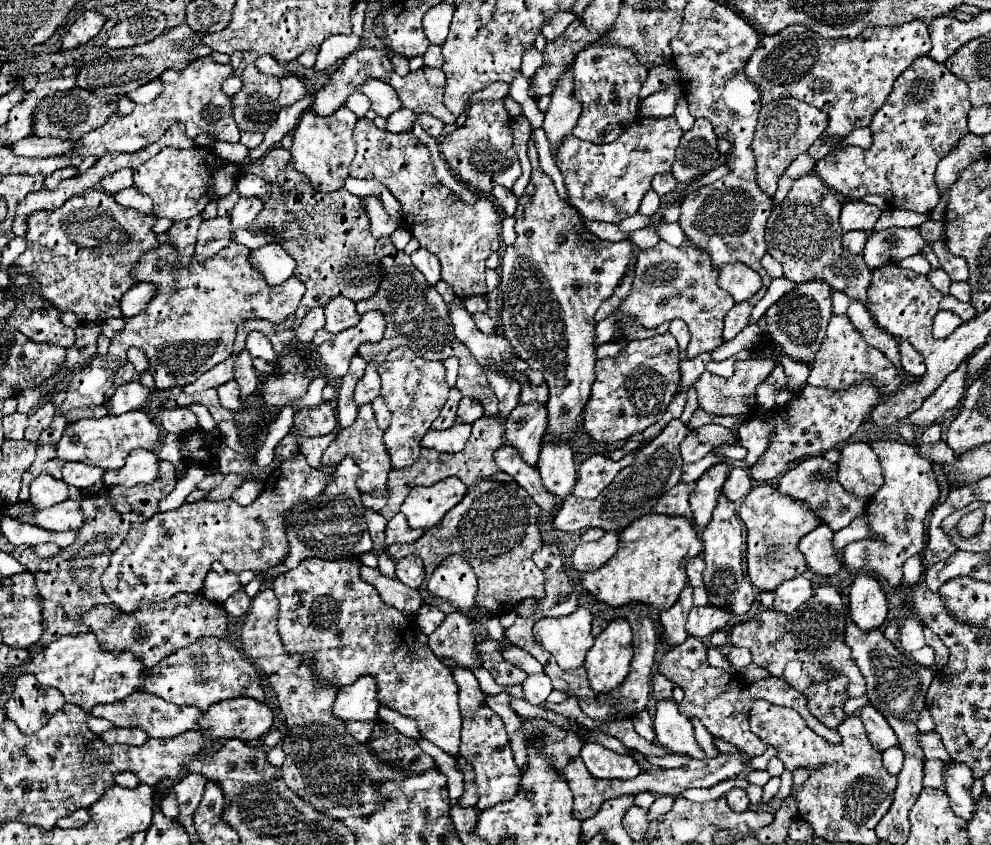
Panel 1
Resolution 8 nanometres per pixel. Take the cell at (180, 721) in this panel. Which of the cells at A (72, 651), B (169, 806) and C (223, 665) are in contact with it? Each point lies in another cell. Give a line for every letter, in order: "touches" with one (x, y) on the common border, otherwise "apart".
A: touches (113, 701)
B: apart
C: touches (169, 701)

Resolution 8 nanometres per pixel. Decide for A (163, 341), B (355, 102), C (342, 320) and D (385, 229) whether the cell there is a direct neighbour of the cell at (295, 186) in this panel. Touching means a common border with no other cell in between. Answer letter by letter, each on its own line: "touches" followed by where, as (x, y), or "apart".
A: touches (267, 319)
B: apart
C: touches (342, 297)
D: touches (368, 219)

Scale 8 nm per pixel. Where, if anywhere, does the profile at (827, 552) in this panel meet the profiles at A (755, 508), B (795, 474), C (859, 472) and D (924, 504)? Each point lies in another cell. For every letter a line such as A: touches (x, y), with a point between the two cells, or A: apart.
A: touches (801, 539)
B: touches (829, 527)
C: apart
D: touches (842, 558)

